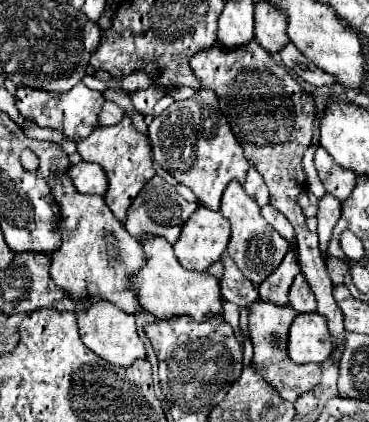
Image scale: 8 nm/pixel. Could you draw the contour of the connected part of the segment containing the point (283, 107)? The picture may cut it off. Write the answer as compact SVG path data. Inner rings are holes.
M255 39L247 43L247 47L237 49L223 49L219 45L213 45L211 49L193 55L189 65L193 75L201 81L201 87L215 91L219 99L225 99L227 105L231 105L227 121L233 135L245 149L245 159L261 173L265 185L269 187L271 205L293 223L301 271L317 297L317 311L325 315L329 331L337 339L333 361L339 363L345 337L343 313L333 299L333 285L327 275L325 261L319 253L317 233L305 227L303 211L295 201L297 195L307 189L301 159L313 139L313 121L317 117L315 97L305 91L283 65L279 65L267 51L263 51L263 47L259 47Z

